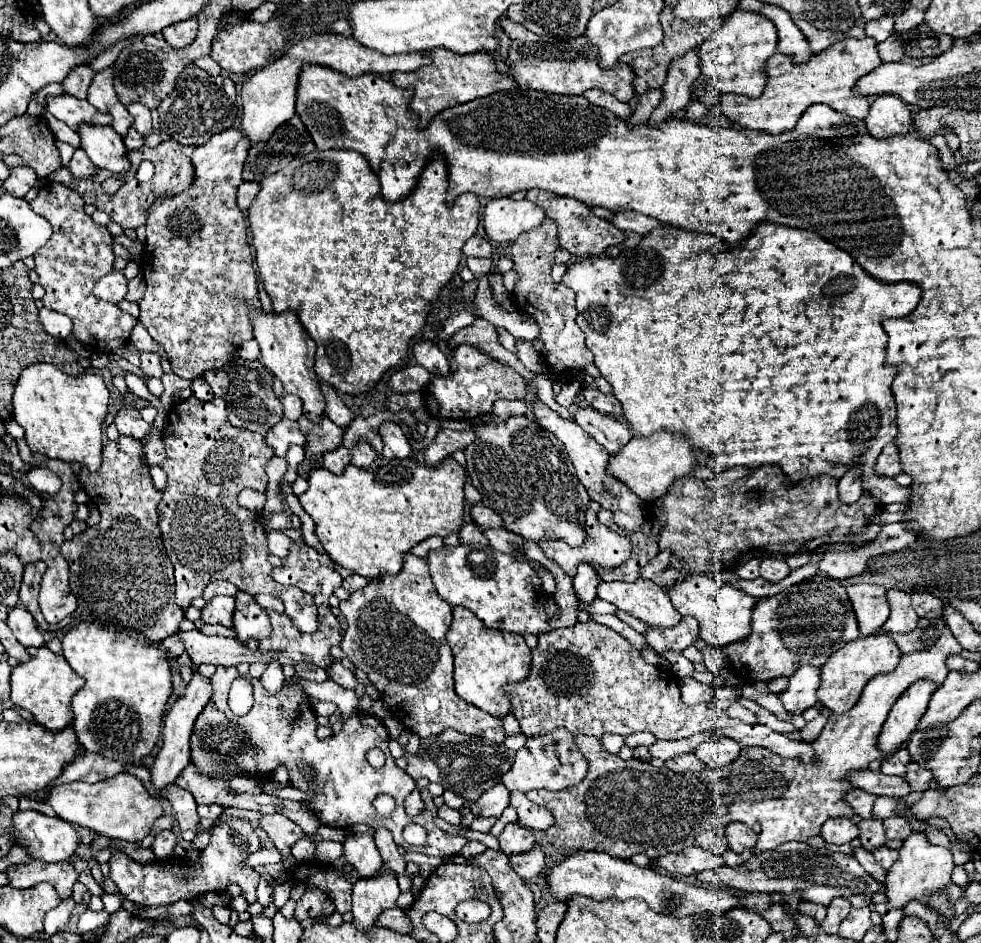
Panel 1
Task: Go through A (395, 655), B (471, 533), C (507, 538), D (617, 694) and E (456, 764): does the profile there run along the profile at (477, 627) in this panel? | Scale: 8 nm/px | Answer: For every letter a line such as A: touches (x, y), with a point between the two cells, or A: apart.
A: touches (453, 674)
B: apart
C: apart
D: touches (517, 682)
E: apart

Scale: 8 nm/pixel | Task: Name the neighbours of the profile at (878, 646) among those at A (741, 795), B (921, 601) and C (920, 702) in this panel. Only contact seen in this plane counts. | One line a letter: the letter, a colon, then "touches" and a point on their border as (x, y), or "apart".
A: touches (865, 685)
B: apart
C: apart

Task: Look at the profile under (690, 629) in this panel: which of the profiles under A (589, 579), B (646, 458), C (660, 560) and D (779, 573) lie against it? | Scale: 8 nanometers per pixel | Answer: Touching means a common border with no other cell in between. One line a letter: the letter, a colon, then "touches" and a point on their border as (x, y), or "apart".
A: apart
B: apart
C: apart
D: apart

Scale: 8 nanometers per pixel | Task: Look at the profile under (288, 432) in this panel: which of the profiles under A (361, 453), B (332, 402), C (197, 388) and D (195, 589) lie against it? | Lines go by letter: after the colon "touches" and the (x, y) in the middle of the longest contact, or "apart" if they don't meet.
A: apart
B: apart
C: apart
D: touches (269, 446)

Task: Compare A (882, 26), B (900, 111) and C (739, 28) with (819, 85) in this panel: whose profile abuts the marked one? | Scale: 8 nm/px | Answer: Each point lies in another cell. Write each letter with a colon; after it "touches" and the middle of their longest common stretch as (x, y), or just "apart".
A: touches (872, 37)
B: touches (869, 108)
C: touches (744, 95)

